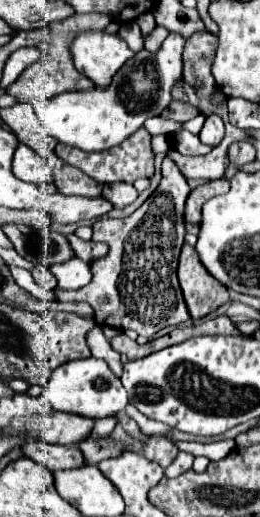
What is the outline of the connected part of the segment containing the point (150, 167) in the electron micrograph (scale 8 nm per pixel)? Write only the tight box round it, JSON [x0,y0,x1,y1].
[55,127,155,183]

